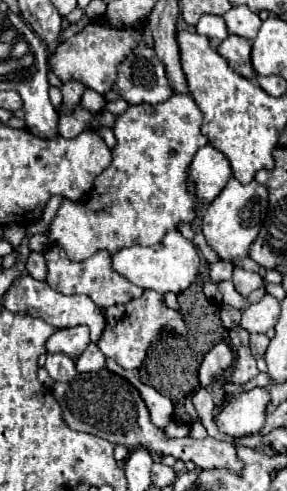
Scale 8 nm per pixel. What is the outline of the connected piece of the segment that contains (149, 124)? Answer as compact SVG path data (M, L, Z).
M174 93L168 101L164 101L160 105L146 105L146 103L144 105L130 105L122 115L116 115L116 123L114 123L114 129L112 129L114 137L116 137L116 147L112 149L112 163L94 179L92 191L88 193L88 197L84 201L80 201L80 203L70 201L70 199L62 201L54 221L50 225L50 231L48 231L50 243L64 249L66 255L70 257L70 261L84 261L84 259L92 257L100 249L106 249L108 253L118 253L120 249L126 249L126 247L132 247L132 245L142 245L142 247L156 245L158 241L162 241L162 237L168 231L176 231L180 223L192 223L196 219L196 193L188 191L188 169L190 169L190 161L194 159L196 151L208 143L208 139L200 133L200 125L202 125L202 111L194 103L194 99L190 95L178 95L178 93Z

